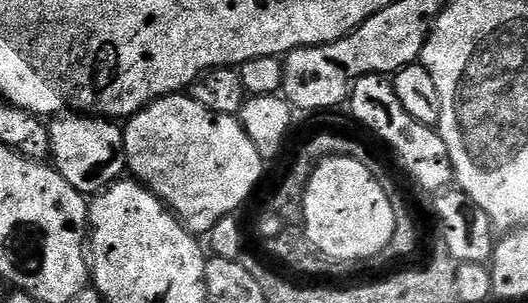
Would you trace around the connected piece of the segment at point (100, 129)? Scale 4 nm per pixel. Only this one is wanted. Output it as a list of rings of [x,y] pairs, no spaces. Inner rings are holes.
[[[68,111],[56,116],[50,122],[49,128],[51,131],[50,160],[53,162],[55,170],[76,191],[84,195],[98,195],[107,190],[113,182],[124,180],[128,167],[122,124],[98,115],[84,115]]]

